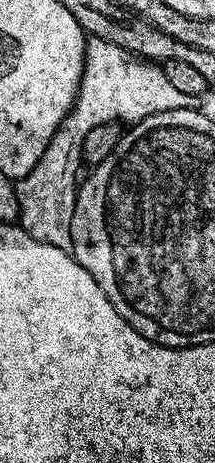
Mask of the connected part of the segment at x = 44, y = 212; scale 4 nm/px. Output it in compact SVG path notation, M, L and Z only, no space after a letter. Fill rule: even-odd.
M87 39L86 65L78 87L78 97L56 130L52 142L44 150L40 162L36 162L28 175L17 181L20 226L32 238L48 242L48 246L56 246L56 250L73 253L72 218L80 187L78 164L83 163L82 147L87 134L96 126L133 126L157 112L198 108L199 104L199 97L176 90L165 77L164 68L157 63L141 59L115 44Z

